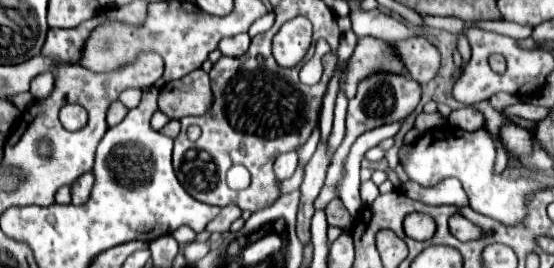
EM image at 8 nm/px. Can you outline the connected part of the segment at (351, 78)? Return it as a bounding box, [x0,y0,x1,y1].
[344,37,404,99]

